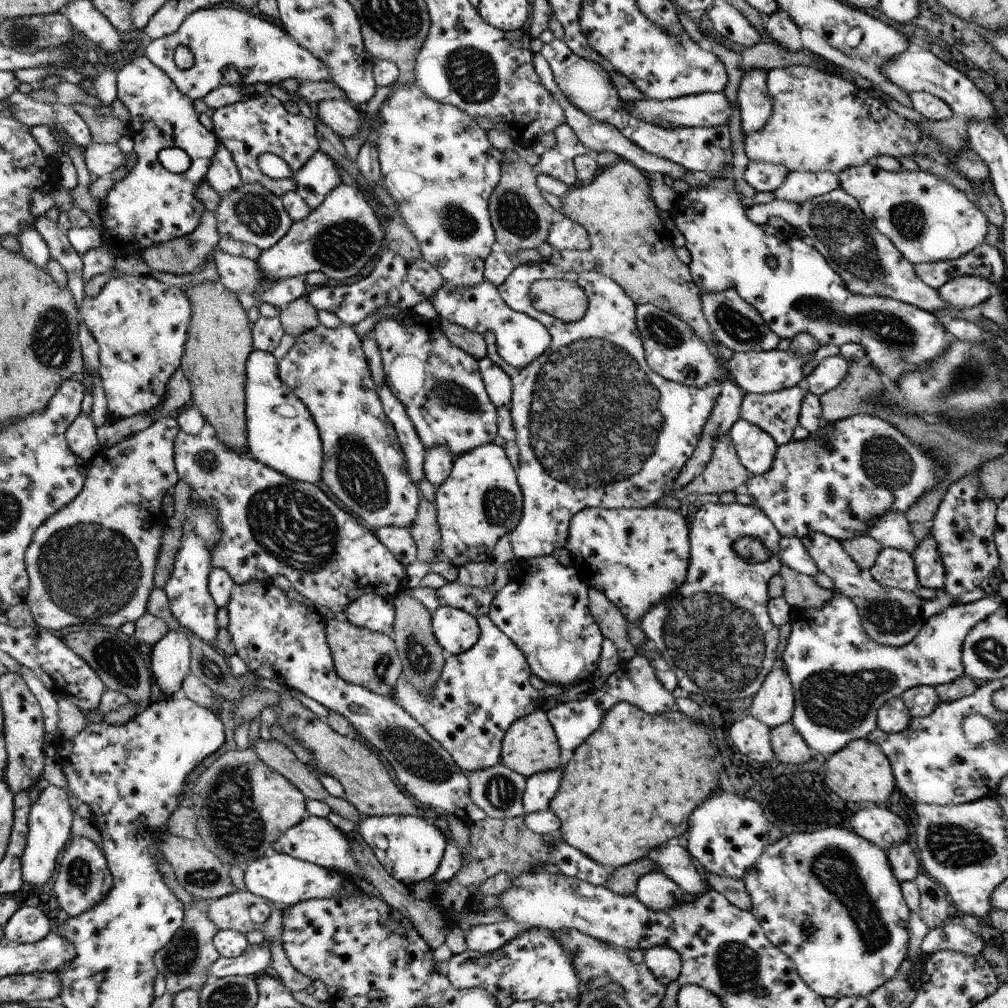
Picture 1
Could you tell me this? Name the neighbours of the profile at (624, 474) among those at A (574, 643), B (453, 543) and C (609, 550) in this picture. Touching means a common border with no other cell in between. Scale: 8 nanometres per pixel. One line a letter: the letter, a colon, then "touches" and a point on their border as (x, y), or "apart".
A: touches (534, 556)
B: touches (523, 500)
C: touches (599, 507)

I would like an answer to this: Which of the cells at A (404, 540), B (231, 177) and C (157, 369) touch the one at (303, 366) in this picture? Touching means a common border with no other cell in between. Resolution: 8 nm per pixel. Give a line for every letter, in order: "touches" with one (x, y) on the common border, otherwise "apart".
A: touches (393, 526)
B: apart
C: apart

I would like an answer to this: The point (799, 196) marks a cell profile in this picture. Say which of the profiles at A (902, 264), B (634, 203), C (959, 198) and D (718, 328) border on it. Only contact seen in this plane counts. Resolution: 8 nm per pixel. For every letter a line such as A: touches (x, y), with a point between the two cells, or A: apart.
A: touches (808, 198)
B: apart
C: touches (839, 179)
D: apart

